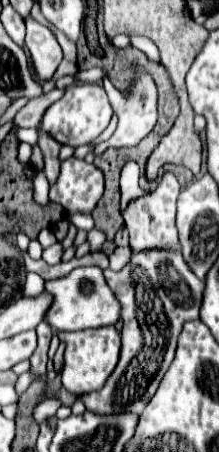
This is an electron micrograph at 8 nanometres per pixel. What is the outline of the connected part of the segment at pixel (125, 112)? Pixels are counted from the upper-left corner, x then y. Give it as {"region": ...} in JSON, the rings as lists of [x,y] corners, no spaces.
{"region":[[[138,70],[138,78],[134,80],[134,88],[132,88],[132,92],[128,96],[124,96],[122,92],[118,92],[112,86],[110,80],[104,80],[104,90],[108,94],[108,98],[110,98],[110,104],[112,104],[114,112],[118,114],[118,128],[112,134],[110,140],[106,140],[100,146],[96,146],[96,150],[94,150],[96,156],[100,156],[106,148],[126,148],[126,146],[132,148],[132,146],[138,146],[140,140],[144,136],[148,136],[150,130],[156,124],[156,86],[152,82],[150,74],[146,74],[144,70]]]}

